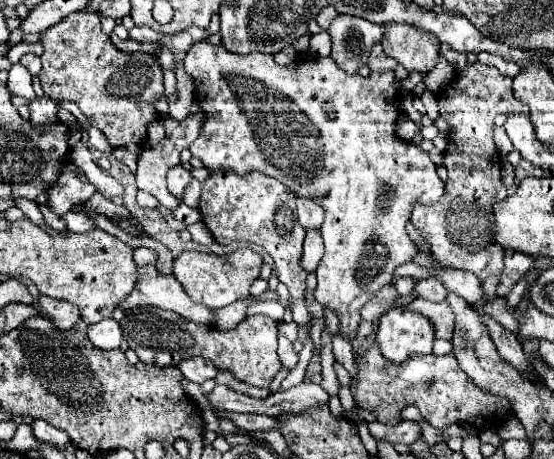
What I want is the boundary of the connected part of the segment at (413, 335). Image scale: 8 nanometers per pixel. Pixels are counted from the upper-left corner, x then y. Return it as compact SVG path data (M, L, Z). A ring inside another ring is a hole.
M396 308L380 318L376 342L388 362L402 364L412 354L432 352L434 328L422 314Z

